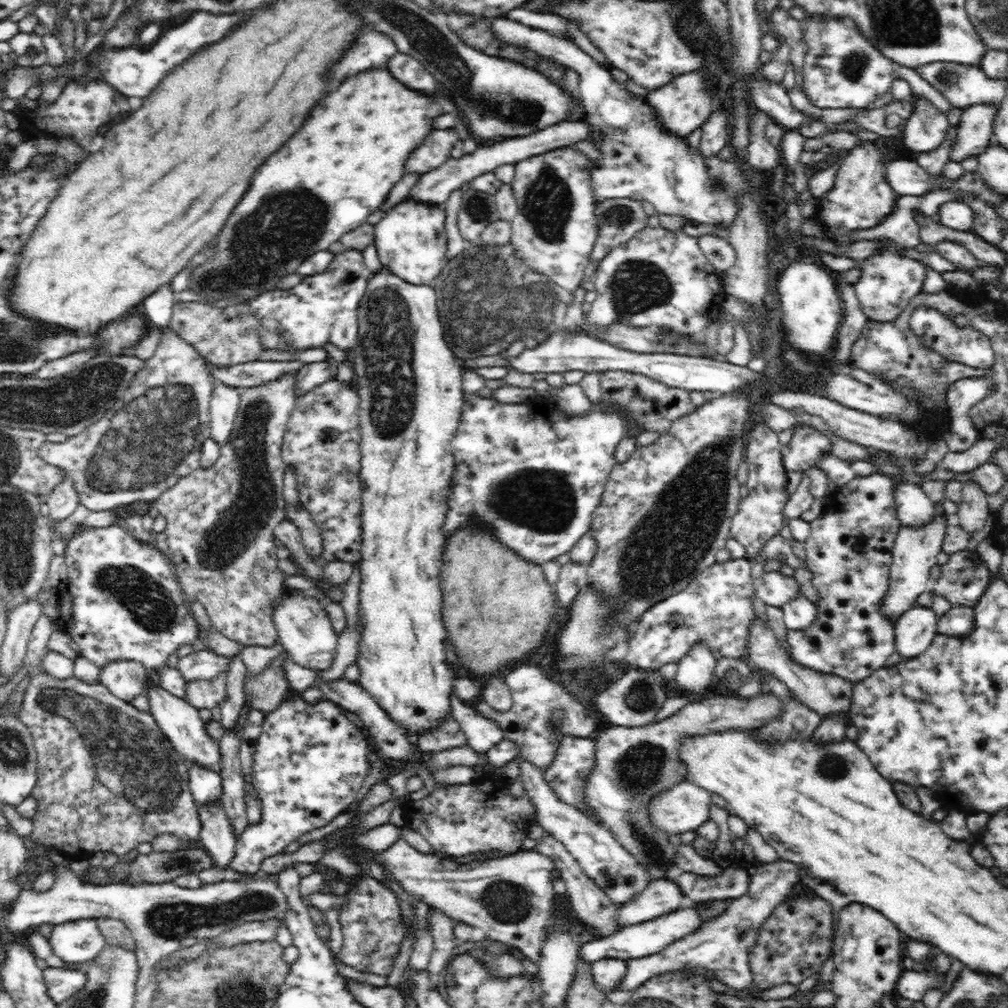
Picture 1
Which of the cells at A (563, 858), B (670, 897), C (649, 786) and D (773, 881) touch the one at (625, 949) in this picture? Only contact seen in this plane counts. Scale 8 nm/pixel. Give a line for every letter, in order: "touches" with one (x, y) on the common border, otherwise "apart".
A: touches (609, 934)
B: touches (654, 918)
C: apart
D: touches (664, 945)

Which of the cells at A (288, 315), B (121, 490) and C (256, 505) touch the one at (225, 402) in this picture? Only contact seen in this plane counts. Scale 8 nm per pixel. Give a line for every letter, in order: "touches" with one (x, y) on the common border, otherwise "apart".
A: apart
B: touches (209, 403)
C: touches (234, 420)

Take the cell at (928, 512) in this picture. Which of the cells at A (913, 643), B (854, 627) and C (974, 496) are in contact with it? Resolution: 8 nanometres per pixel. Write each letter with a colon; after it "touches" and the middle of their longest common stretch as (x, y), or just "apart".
A: apart
B: touches (895, 503)
C: apart

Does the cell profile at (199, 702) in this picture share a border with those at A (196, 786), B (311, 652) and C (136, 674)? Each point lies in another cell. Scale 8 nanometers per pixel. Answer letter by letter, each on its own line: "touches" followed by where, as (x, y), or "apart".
A: apart
B: apart
C: apart

